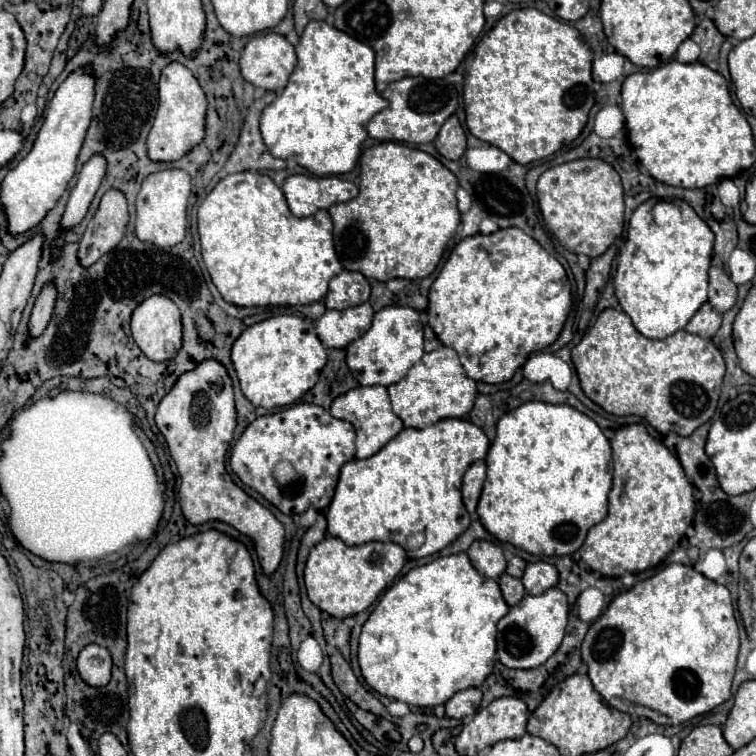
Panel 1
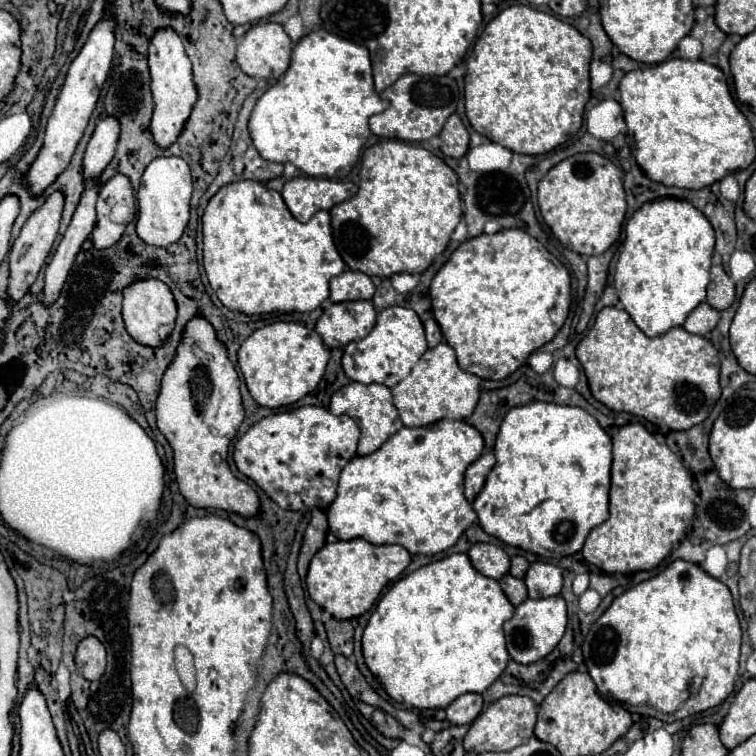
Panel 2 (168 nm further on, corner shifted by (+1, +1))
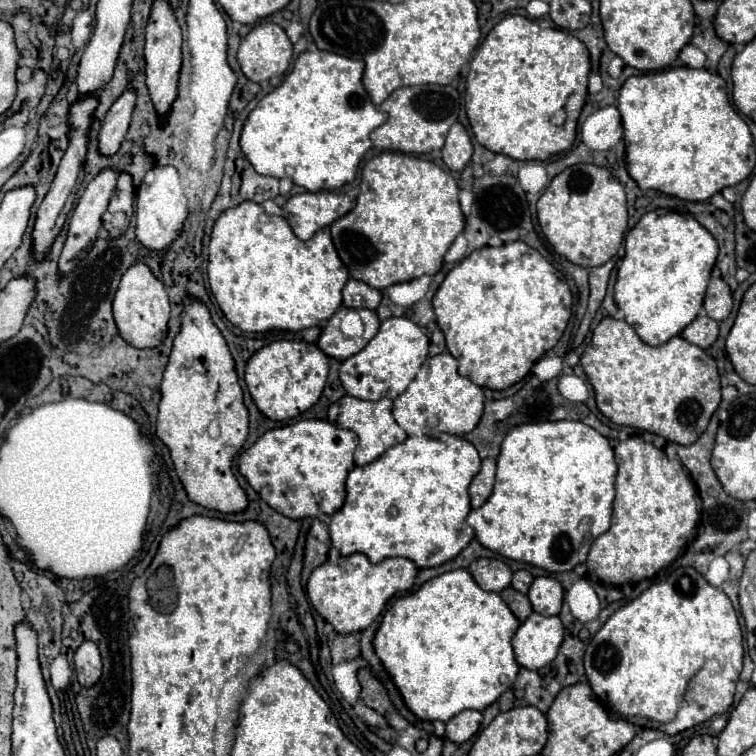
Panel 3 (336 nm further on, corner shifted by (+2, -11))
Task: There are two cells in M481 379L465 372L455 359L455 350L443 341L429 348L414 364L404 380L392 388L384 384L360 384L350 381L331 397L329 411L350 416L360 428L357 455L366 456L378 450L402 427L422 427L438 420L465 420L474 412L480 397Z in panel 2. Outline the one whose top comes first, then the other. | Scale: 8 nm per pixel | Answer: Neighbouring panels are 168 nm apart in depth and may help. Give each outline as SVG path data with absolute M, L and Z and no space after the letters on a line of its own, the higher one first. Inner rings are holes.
M443 341L426 350L410 374L391 388L393 404L407 427L422 427L442 419L465 420L477 406L480 381L478 376L459 367L454 348Z
M350 381L331 397L329 411L335 415L350 416L360 428L357 455L366 456L378 450L390 436L404 427L400 415L393 404L391 388L384 384L360 384Z

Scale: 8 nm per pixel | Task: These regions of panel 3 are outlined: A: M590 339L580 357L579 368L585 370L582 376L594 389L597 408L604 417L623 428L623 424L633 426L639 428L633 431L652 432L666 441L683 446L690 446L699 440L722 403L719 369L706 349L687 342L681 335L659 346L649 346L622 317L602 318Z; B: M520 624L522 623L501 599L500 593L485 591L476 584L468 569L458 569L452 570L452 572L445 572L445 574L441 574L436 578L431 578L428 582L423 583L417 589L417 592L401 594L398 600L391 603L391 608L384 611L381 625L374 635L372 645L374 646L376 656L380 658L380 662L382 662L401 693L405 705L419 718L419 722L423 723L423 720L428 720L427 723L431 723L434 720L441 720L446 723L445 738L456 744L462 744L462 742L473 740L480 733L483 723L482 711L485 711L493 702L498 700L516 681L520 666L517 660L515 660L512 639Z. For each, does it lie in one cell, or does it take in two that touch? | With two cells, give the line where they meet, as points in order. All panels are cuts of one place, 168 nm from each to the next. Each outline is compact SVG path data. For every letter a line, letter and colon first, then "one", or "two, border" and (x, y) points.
A: one
B: two, border (481, 711), (477, 709), (463, 709), (445, 722)

